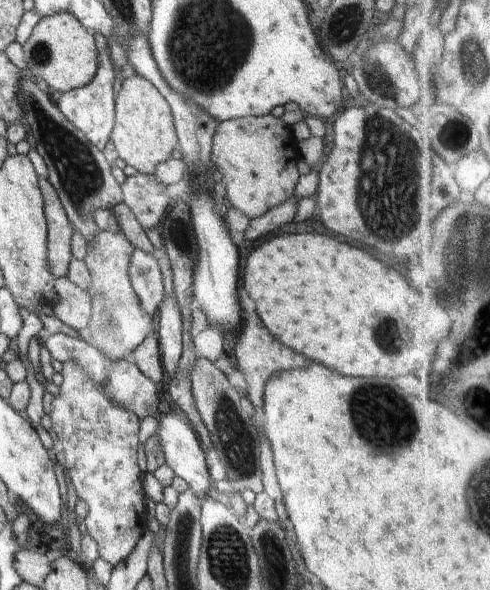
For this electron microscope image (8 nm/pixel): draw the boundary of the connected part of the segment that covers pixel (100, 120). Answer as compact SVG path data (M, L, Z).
M92 32L94 44L98 50L98 68L90 84L82 88L72 89L62 94L56 102L60 112L66 116L74 128L88 138L90 146L96 146L100 152L110 140L111 132L115 125L115 97L114 97L114 67L108 52L107 40L100 32Z

